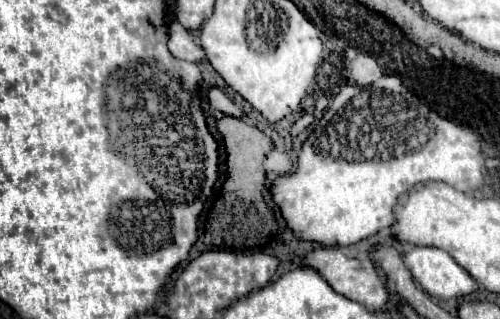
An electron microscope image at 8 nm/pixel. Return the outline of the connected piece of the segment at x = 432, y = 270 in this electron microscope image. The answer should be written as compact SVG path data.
M415 247L403 255L407 269L423 291L437 299L465 297L479 289L479 283L443 249Z

